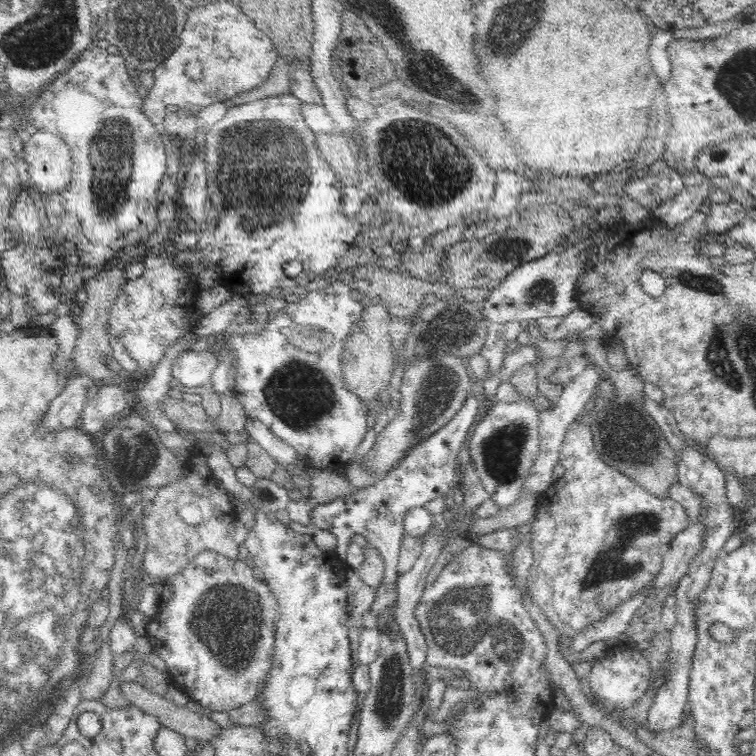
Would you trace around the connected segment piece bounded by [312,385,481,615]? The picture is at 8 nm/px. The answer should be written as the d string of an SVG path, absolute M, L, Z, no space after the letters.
M477 385L467 396L462 408L442 430L435 431L430 438L412 446L410 452L390 472L378 478L373 485L355 489L348 496L338 498L330 504L318 505L313 509L313 525L318 529L330 531L336 536L338 544L334 553L342 562L345 562L345 553L349 545L353 544L354 536L357 534L363 536L368 544L383 556L384 581L378 588L375 588L374 601L369 610L372 615L380 614L383 608L397 600L395 583L401 579L397 567L402 540L406 535L405 515L412 508L423 507L424 504L436 498L444 498L458 487L458 478L460 478L456 464L458 452L470 428L474 426L476 416L480 414L480 398L480 389Z

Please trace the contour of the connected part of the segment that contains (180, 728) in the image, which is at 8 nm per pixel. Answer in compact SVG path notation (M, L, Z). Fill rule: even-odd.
M120 682L119 687L132 705L158 717L164 727L180 733L184 738L209 743L214 741L216 734L222 732L220 725L210 717L191 710L190 705L177 706L173 701L150 692L138 682Z

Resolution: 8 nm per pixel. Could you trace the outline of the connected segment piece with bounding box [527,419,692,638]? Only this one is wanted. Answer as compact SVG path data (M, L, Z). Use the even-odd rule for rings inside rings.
M577 419L567 428L559 450L559 463L564 466L565 473L538 497L539 510L532 521L533 538L531 539L531 549L534 551L534 559L528 576L527 590L532 602L535 602L544 611L550 625L560 635L573 638L580 634L580 632L583 632L586 626L590 626L592 622L598 622L604 614L608 614L610 610L614 610L620 602L626 602L634 594L638 594L644 586L649 586L650 582L660 573L664 556L670 550L670 545L676 534L679 534L682 530L691 528L692 525L684 507L676 500L673 500L671 497L660 499L654 494L650 494L650 492L642 488L637 482L634 482L634 480L626 476L622 471L604 462L599 457L598 452L596 452L590 424L583 424Z

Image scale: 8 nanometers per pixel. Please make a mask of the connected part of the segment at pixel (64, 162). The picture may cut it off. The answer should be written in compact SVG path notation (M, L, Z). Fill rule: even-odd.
M32 130L24 151L30 182L41 196L62 192L71 179L72 154L67 144L56 134Z

